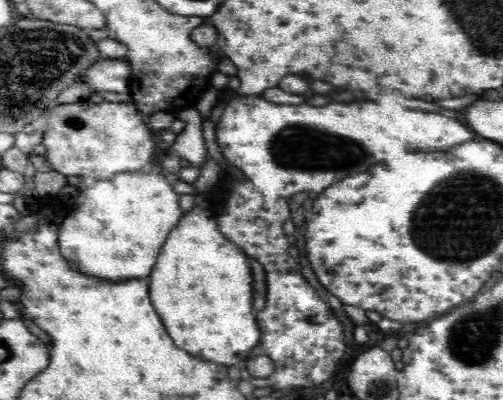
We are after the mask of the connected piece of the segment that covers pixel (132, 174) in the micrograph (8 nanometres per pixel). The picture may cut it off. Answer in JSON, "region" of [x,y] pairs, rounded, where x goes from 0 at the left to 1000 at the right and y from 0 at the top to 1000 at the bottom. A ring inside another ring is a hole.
{"region":[[[302,420],[233,433],[213,450],[183,450],[145,498],[145,513],[115,573],[121,638],[133,648],[137,638],[153,638],[169,688],[201,703],[229,708],[252,698],[292,698],[328,600],[368,533],[358,520],[356,490],[328,440]]]}

